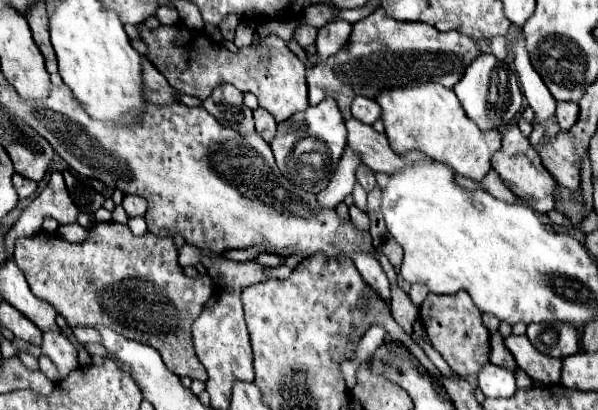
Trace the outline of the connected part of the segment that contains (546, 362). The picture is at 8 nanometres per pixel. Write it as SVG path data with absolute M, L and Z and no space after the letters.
M511 334L504 339L504 343L514 355L518 367L524 369L528 375L532 375L532 379L542 381L544 385L560 383L562 359L542 355L540 351L536 351L536 347L530 343L526 335Z

